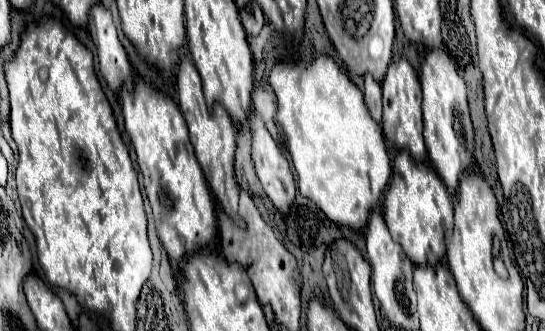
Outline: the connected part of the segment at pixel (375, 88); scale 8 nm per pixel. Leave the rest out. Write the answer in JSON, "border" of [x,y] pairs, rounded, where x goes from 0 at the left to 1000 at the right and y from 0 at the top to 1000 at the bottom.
{"border":[[[670,227],[670,269],[666,269],[666,287],[670,287],[670,317],[681,341],[681,353],[695,372],[699,366],[699,257],[681,233],[681,227]]]}

